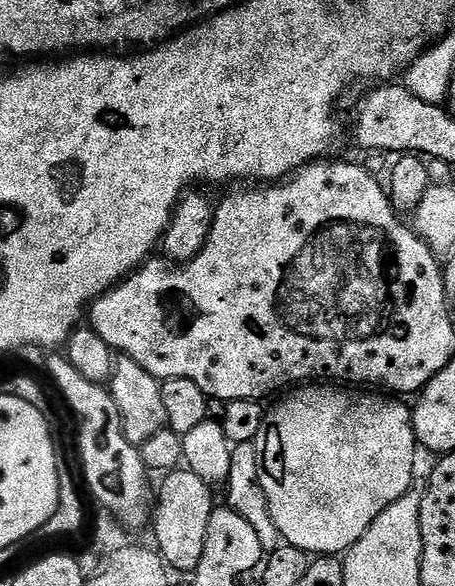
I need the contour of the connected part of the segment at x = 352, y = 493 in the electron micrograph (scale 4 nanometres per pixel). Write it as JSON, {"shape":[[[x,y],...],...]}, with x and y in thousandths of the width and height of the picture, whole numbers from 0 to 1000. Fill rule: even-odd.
{"shape":[[[684,654],[673,660],[651,662],[631,674],[633,677],[624,684],[613,684],[598,698],[585,700],[569,744],[556,754],[569,785],[574,838],[582,838],[582,852],[591,858],[591,879],[609,899],[615,918],[629,928],[653,933],[677,947],[760,945],[763,939],[776,933],[776,927],[785,927],[785,920],[793,920],[793,913],[802,913],[802,906],[811,906],[820,886],[829,886],[829,879],[837,879],[837,872],[846,872],[846,865],[855,865],[873,852],[881,852],[881,845],[890,845],[903,823],[914,819],[912,766],[916,768],[916,754],[912,730],[903,720],[903,698],[877,686],[884,683],[862,681],[851,674],[826,674],[815,667],[774,667],[763,660],[730,660],[719,654]]]}

